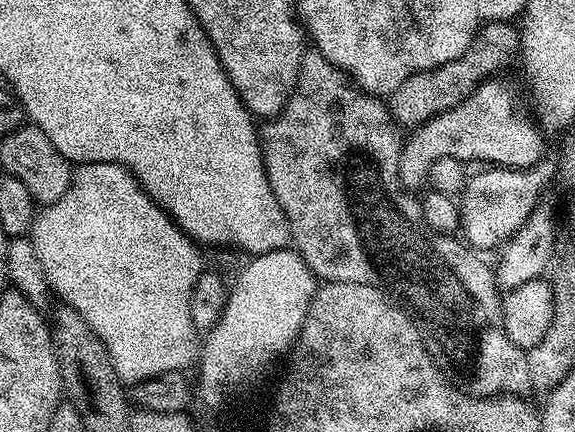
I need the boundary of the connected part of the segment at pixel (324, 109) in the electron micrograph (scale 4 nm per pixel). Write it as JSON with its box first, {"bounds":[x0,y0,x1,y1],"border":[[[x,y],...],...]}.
{"bounds":[259,49,532,397],"border":[[[315,49],[305,50],[300,59],[300,72],[296,78],[296,88],[288,99],[288,104],[275,119],[269,119],[259,128],[260,151],[264,155],[264,168],[266,177],[270,181],[270,189],[282,209],[282,213],[288,218],[288,229],[291,242],[295,250],[304,258],[304,264],[311,269],[317,280],[324,283],[357,283],[358,285],[370,285],[383,289],[399,306],[407,311],[412,323],[418,329],[420,340],[424,342],[424,348],[437,367],[444,373],[444,378],[453,387],[459,387],[467,395],[487,397],[489,395],[519,395],[525,394],[524,390],[532,387],[530,381],[530,369],[528,368],[528,356],[521,347],[514,345],[510,337],[506,337],[506,331],[502,325],[501,292],[496,286],[496,276],[490,263],[479,259],[475,250],[469,249],[459,238],[450,235],[440,235],[432,231],[424,223],[420,209],[419,198],[411,190],[400,185],[400,153],[402,150],[402,131],[394,122],[388,111],[388,104],[383,98],[368,94],[367,91],[351,82],[343,71],[338,70],[326,57],[322,57]]]}

